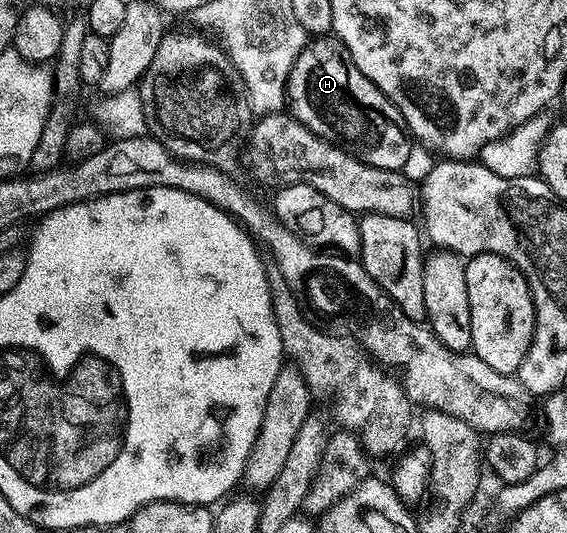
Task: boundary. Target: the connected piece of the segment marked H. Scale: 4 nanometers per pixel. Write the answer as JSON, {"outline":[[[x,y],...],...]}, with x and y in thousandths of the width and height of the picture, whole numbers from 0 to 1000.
{"outline":[[[589,66],[543,73],[524,116],[517,116],[517,131],[506,148],[504,193],[510,197],[511,216],[529,225],[545,246],[605,278],[638,308],[700,323],[713,313],[711,298],[725,285],[723,270],[728,270],[728,263],[713,235],[711,216],[668,163],[651,154],[651,146],[644,146],[637,131],[630,131],[616,94],[608,94],[605,81],[591,73]]]}

